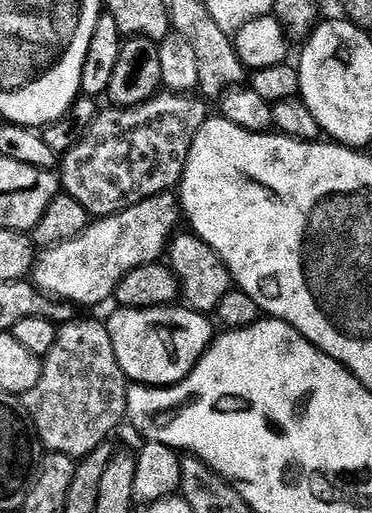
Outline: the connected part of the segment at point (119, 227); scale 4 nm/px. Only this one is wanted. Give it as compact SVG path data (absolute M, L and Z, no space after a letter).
M162 194L131 204L114 216L94 219L75 239L64 240L36 257L31 283L41 296L53 302L66 300L69 304L82 304L85 308L101 304L116 293L127 272L144 264L156 264L166 255L175 232L173 227L182 216L178 197Z

